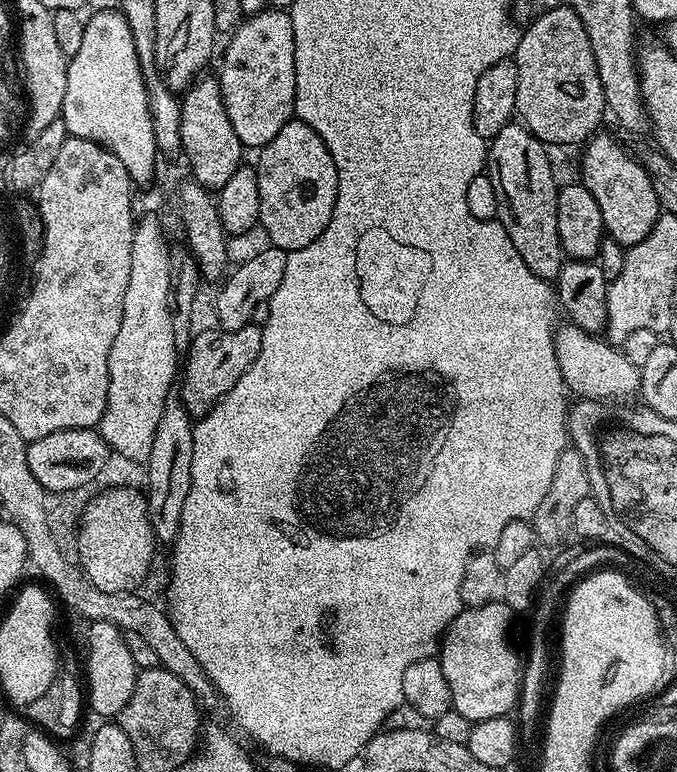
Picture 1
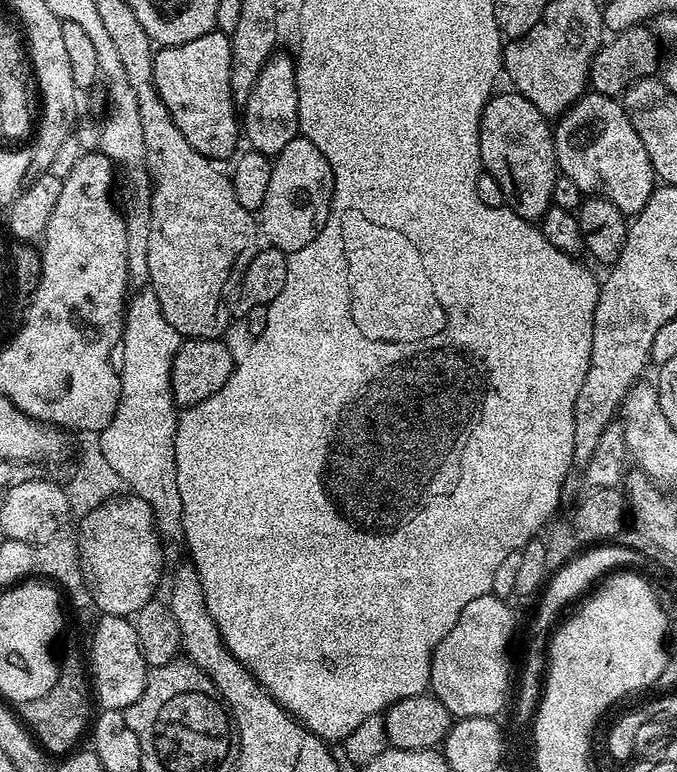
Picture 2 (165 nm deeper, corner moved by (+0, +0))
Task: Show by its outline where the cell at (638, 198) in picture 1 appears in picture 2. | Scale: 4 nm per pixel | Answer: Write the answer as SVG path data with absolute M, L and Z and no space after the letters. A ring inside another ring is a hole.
M588 90L559 117L557 124L560 124L554 128L557 169L569 176L581 194L609 200L628 218L642 211L658 179L623 103L615 96Z

